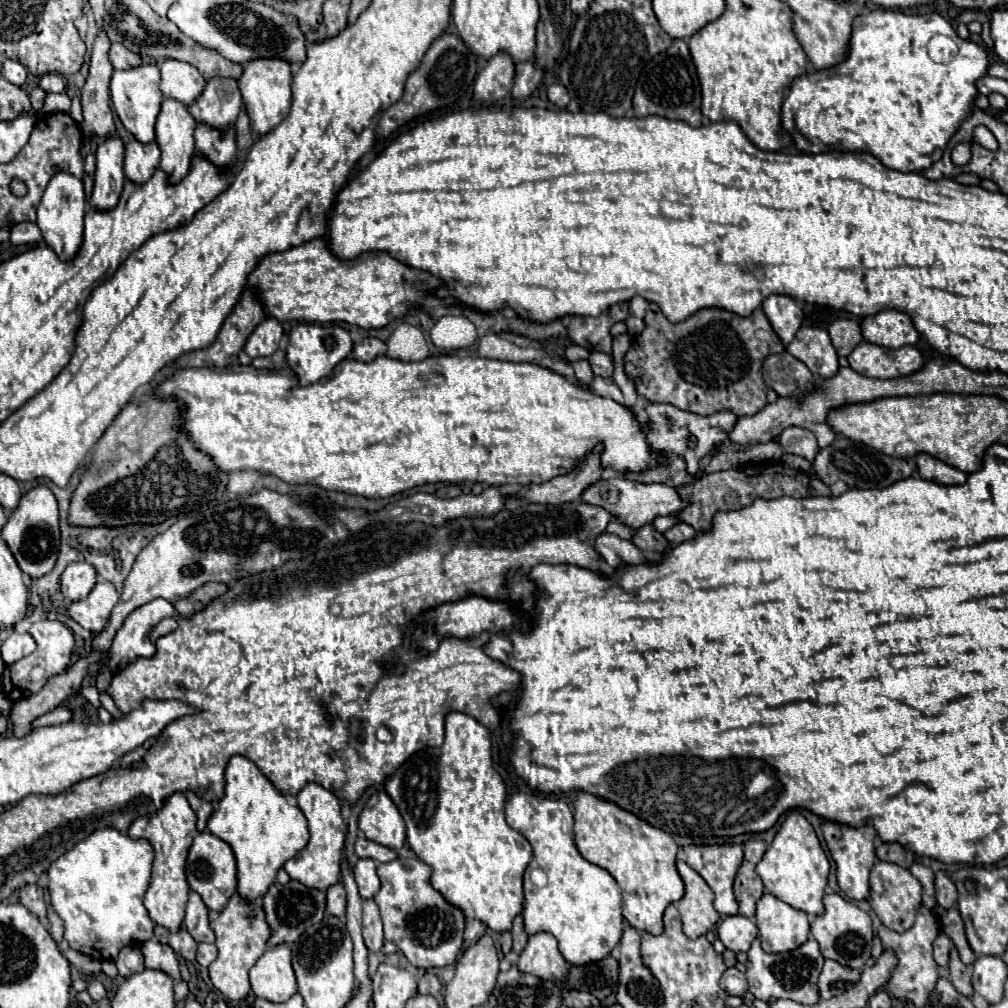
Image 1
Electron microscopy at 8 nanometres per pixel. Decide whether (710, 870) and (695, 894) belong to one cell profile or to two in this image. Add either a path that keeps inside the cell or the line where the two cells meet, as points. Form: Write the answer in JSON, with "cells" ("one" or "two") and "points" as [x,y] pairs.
{"cells":"two","points":[[678,857],[692,867],[694,871],[697,871],[704,878],[704,881],[708,883],[710,889],[714,892],[714,907],[721,915],[721,918]]}

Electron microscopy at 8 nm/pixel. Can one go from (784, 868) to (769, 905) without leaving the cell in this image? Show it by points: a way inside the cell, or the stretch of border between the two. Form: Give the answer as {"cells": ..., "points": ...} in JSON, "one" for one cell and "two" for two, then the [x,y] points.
{"cells":"two","points":[[765,891],[769,891],[778,899],[788,903],[788,905],[805,911],[809,918],[812,919]]}

